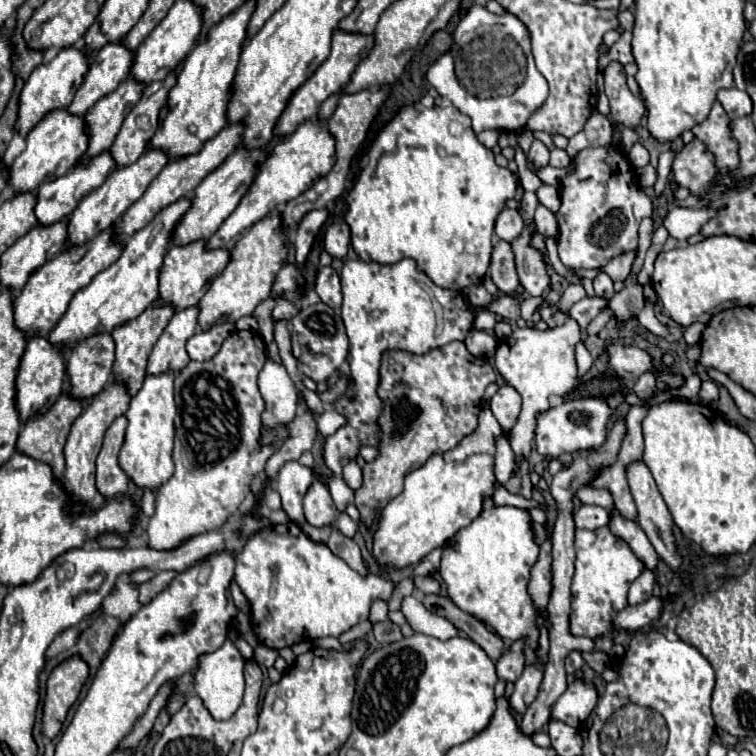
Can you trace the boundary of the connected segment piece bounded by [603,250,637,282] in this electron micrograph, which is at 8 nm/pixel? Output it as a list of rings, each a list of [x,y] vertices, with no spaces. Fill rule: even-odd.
[[[637,250],[625,252],[625,254],[613,258],[607,266],[603,266],[603,270],[605,270],[615,282],[617,282],[617,280],[625,280],[625,278],[629,276],[629,272],[631,272],[631,264],[633,264],[635,256],[637,256]]]

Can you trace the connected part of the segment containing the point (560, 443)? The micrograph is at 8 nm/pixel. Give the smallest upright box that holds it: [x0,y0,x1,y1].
[535,398,613,458]

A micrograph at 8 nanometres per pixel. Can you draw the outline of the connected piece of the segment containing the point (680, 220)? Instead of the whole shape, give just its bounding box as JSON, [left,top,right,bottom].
[663,208,715,242]

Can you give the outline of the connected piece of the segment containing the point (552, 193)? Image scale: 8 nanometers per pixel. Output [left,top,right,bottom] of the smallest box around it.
[535,184,561,214]

